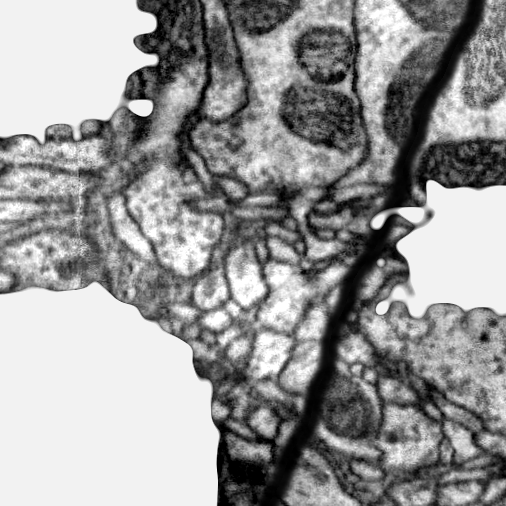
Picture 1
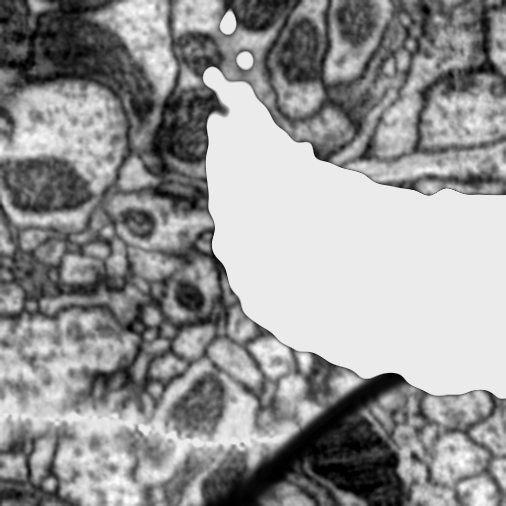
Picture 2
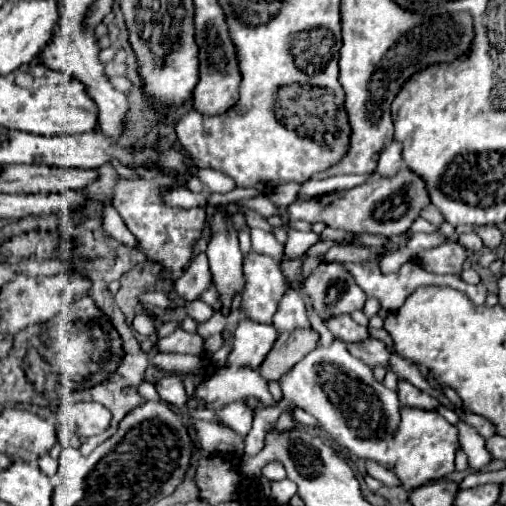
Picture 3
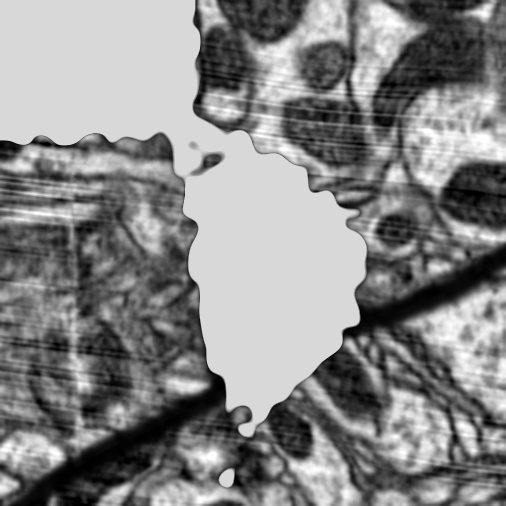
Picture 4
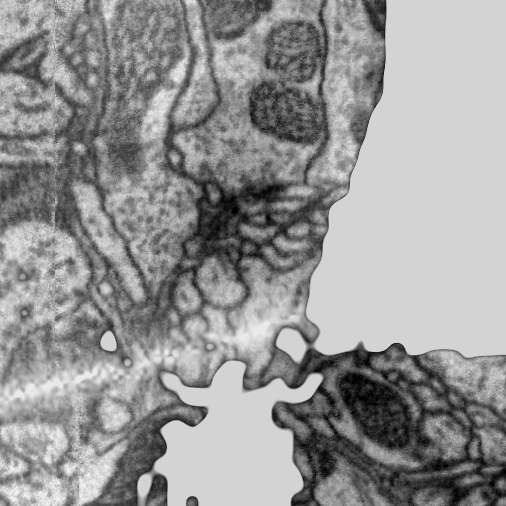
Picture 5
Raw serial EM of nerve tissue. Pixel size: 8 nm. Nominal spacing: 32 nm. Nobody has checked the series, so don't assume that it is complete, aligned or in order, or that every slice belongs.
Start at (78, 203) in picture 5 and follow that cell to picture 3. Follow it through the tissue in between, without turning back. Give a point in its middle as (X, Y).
(115, 225)

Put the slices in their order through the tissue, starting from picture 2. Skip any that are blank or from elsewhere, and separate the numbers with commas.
2, 4, 3, 1, 5

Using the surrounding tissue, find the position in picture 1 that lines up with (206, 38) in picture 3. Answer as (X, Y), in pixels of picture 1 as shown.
(214, 41)

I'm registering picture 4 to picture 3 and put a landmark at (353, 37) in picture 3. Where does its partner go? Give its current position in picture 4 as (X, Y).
(361, 53)

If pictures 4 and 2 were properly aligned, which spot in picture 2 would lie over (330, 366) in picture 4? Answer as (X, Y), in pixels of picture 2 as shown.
(194, 426)

